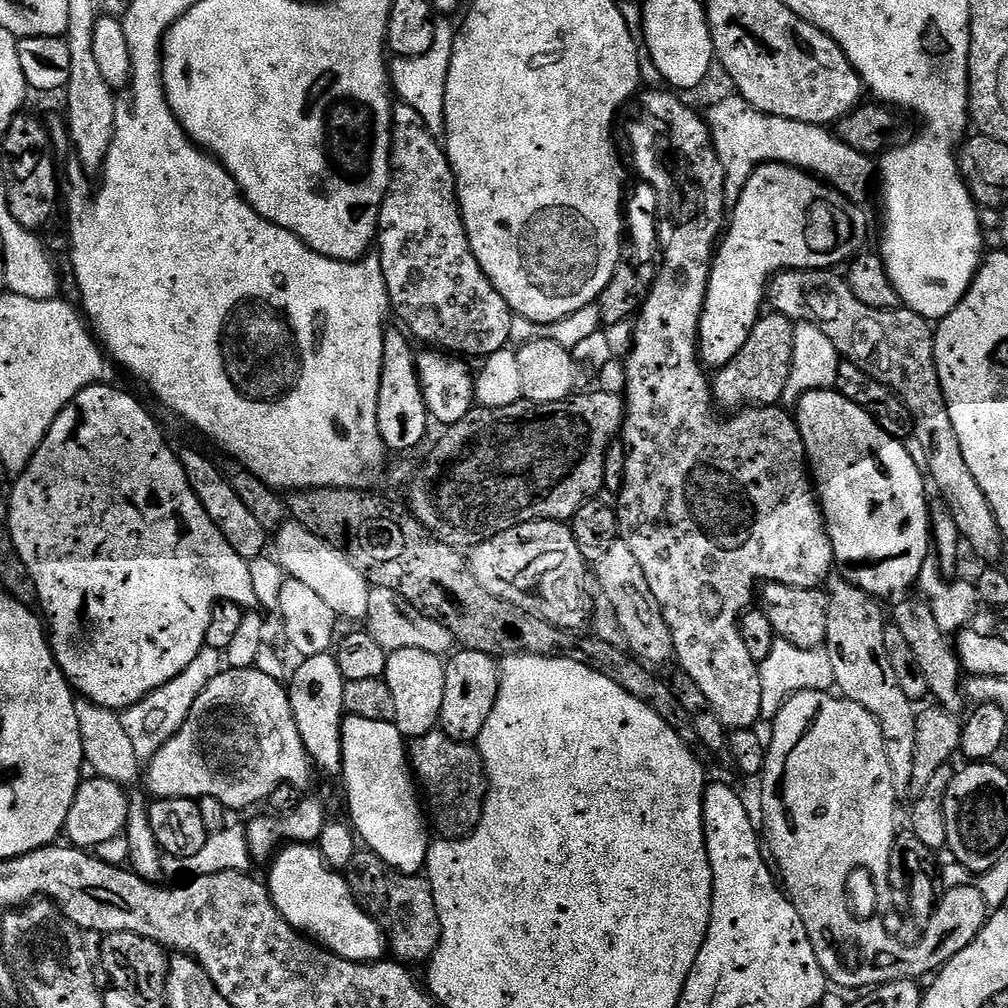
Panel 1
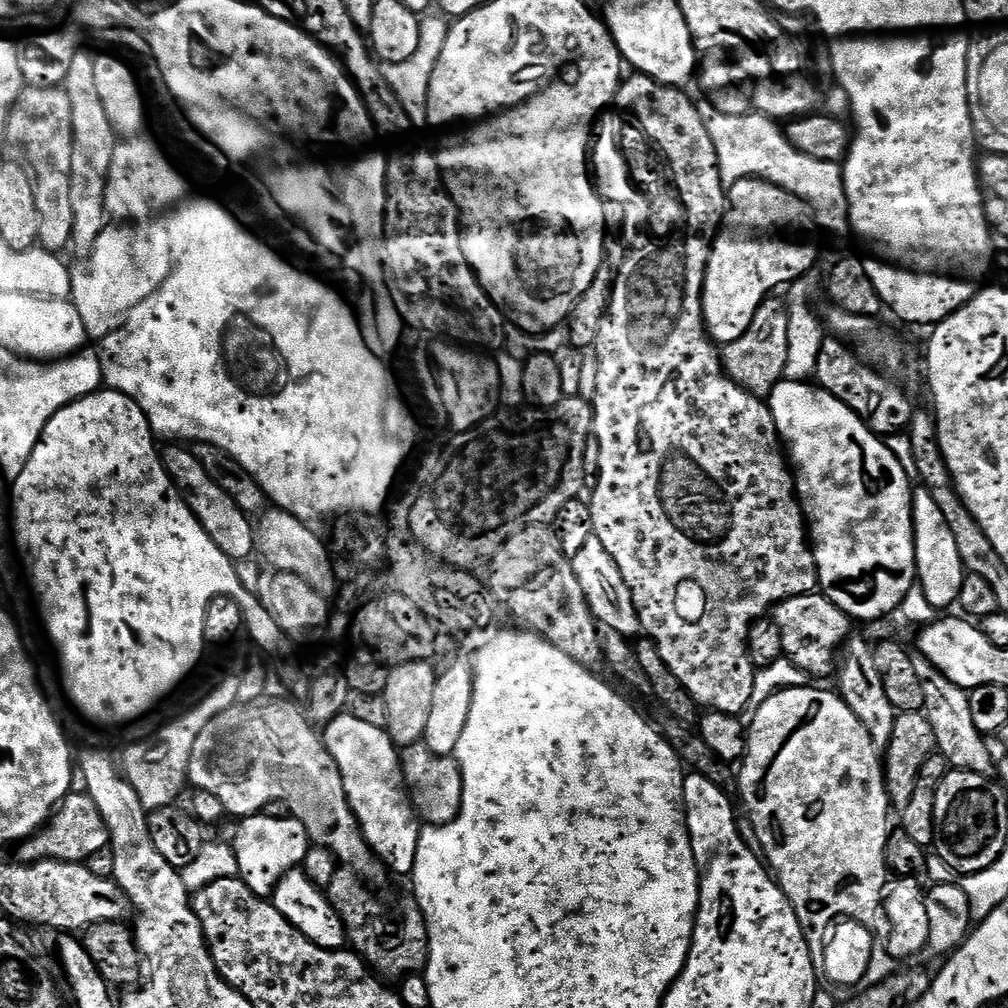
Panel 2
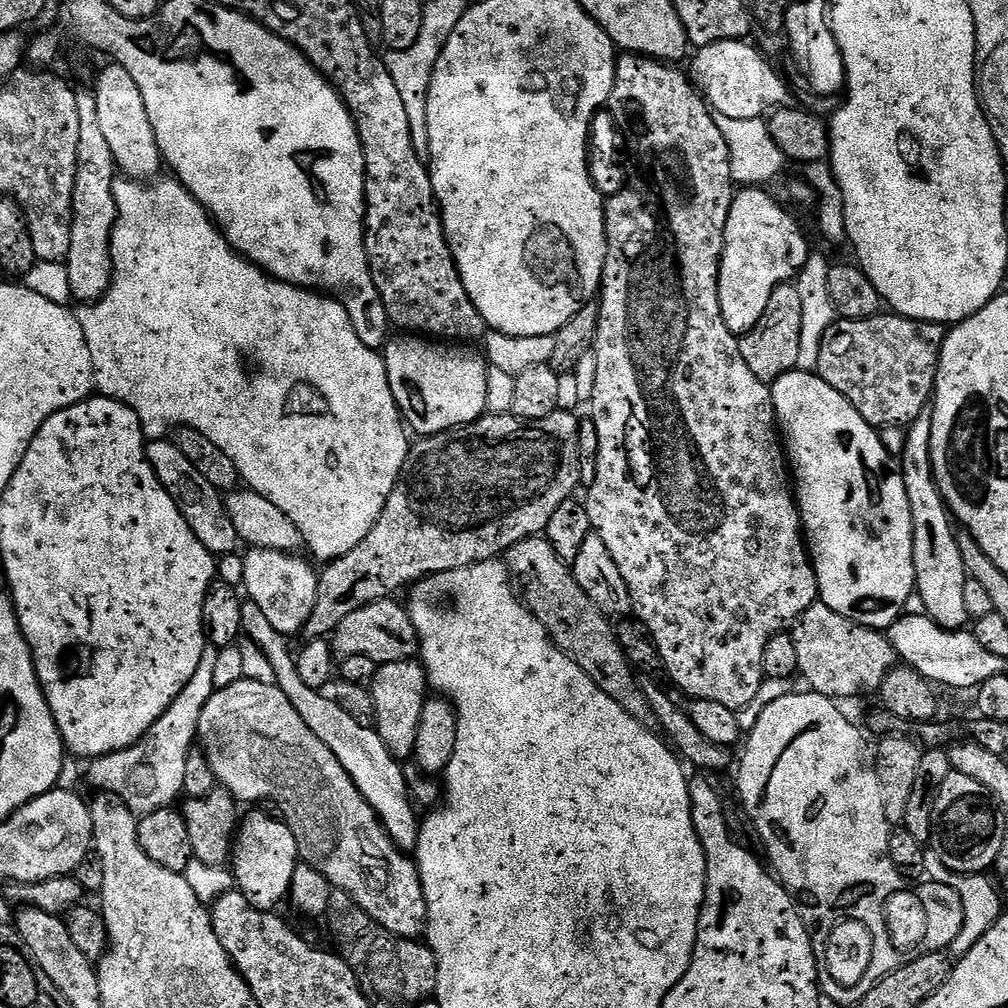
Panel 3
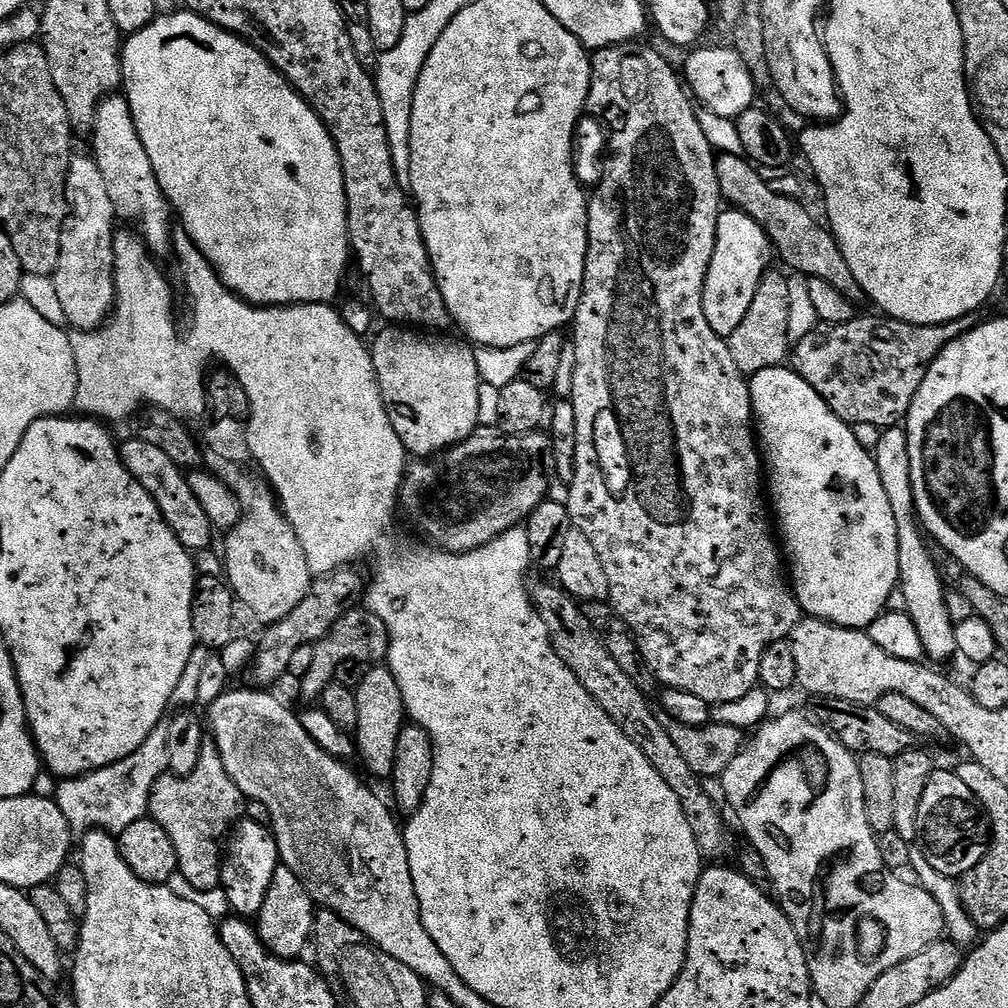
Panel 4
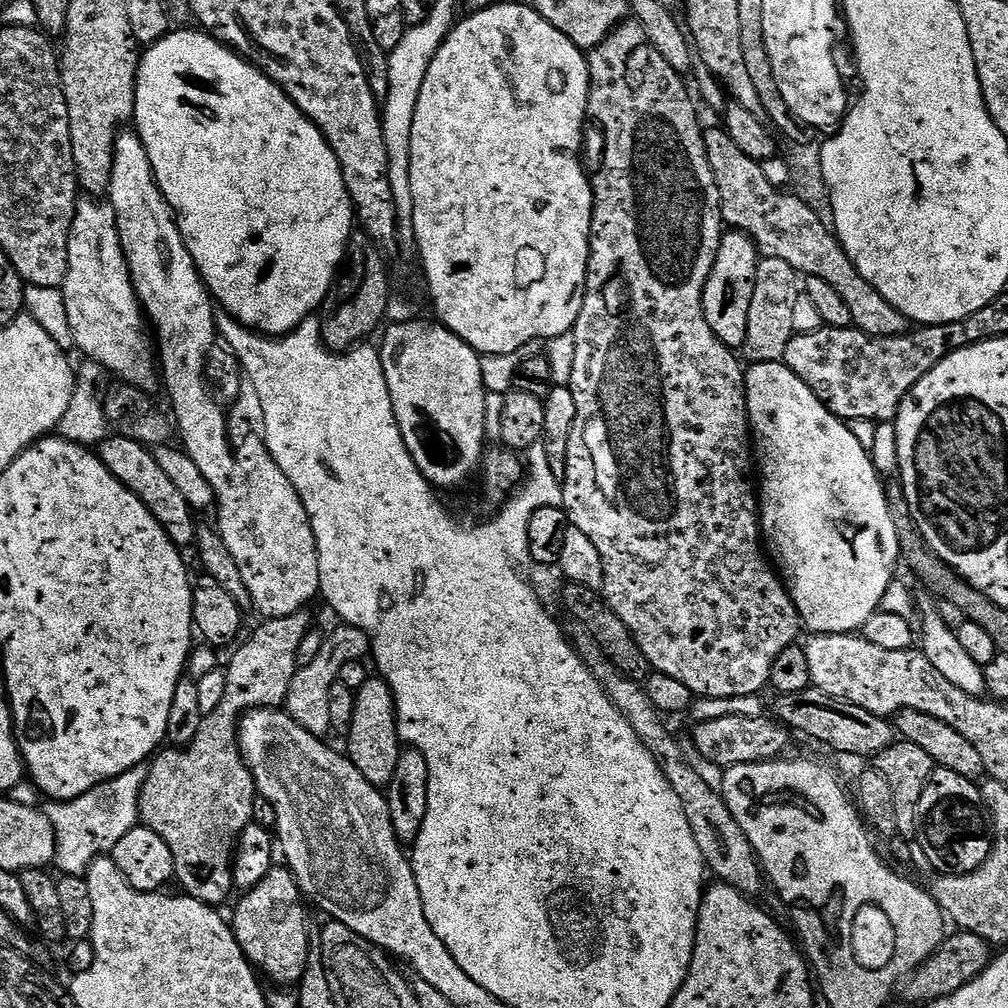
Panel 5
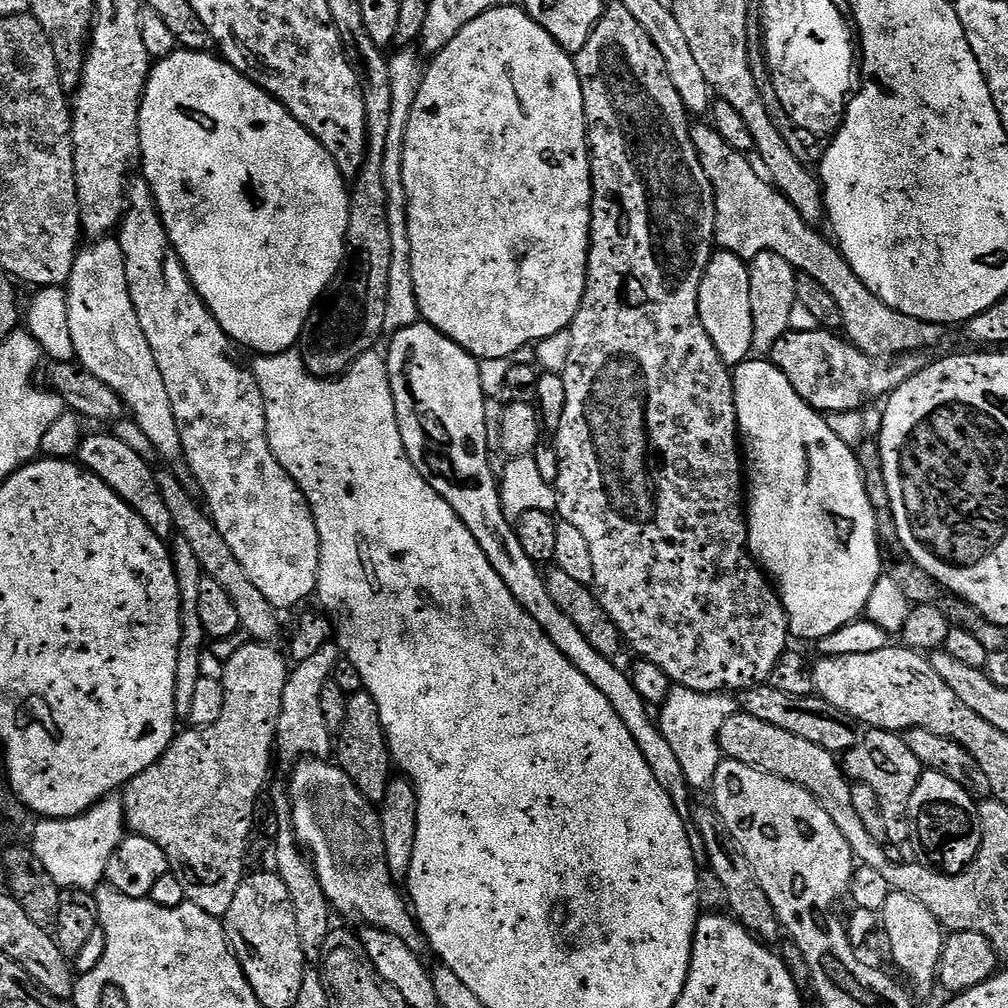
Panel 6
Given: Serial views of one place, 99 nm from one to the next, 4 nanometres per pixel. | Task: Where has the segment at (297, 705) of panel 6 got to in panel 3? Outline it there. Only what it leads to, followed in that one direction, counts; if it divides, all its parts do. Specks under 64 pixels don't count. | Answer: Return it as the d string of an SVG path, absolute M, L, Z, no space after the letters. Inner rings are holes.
M392 598L379 600L354 610L350 618L342 618L330 637L333 653L340 658L366 654L366 658L374 658L377 666L413 659L420 651L420 639L414 630L409 609L405 605L403 608L402 605L395 604L396 602Z

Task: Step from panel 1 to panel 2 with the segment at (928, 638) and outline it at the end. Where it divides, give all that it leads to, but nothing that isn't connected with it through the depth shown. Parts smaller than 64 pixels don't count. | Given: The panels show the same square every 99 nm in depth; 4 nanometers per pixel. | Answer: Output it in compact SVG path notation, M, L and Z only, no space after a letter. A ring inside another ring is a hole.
M913 655L912 661L914 670L922 682L923 711L927 715L930 726L934 726L936 752L948 759L949 769L995 777L998 764L995 759L992 761L992 752L988 749L989 741L978 730L978 726L974 726L974 717L970 714L969 689L950 682L946 674L939 672L922 655Z

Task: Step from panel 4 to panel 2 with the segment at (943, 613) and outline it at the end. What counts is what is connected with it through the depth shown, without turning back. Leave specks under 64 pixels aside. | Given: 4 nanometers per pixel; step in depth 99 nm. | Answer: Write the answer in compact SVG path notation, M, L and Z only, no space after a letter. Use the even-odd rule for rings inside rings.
M919 487L913 491L912 499L912 533L916 535L916 578L918 586L930 598L930 604L937 610L948 610L957 603L962 590L962 582L966 569L962 562L962 554L958 554L958 545L954 542L954 534L947 526L946 518L934 501L928 488Z

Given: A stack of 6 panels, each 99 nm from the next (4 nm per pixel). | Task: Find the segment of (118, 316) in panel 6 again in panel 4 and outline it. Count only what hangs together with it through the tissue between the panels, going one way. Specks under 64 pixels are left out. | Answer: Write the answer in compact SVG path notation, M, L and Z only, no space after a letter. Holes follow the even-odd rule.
M77 155L68 171L70 219L66 224L60 264L54 273L67 323L80 328L81 333L101 327L117 304L114 242L118 217L103 171L99 163L88 156Z

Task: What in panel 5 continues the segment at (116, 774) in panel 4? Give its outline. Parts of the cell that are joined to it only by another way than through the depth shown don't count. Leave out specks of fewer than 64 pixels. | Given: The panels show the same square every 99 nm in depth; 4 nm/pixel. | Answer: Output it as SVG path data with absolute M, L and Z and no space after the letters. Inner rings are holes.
M141 766L138 768L131 768L130 770L126 770L126 774L118 774L114 778L110 778L106 782L102 782L98 786L94 786L94 790L90 790L86 794L82 794L78 798L74 798L73 800L61 800L59 802L52 802L47 805L46 811L48 813L48 817L50 818L50 822L54 826L54 834L56 835L56 859L54 861L55 867L60 867L59 870L63 875L66 876L84 876L87 873L88 867L97 858L103 856L105 854L111 853L111 850L114 846L118 846L118 842L122 842L122 837L125 834L130 834L130 830L134 830L141 823L140 819L140 795L142 794L142 786L146 782L146 778L148 777L147 767Z

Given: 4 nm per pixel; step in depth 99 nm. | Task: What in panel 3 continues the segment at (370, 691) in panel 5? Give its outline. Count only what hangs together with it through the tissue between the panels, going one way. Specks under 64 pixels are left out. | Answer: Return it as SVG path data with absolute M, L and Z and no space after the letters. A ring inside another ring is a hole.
M413 658L379 665L374 682L370 685L370 691L373 698L374 727L377 734L383 738L393 756L397 758L411 757L416 746L418 722L422 718L422 706L430 692L423 663L419 659Z

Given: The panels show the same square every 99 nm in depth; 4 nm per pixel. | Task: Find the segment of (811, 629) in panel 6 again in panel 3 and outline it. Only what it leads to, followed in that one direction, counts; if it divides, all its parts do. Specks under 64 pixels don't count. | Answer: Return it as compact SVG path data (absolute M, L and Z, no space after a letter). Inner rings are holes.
M793 370L782 374L777 380L771 381L772 401L776 407L776 422L778 431L782 437L782 443L786 449L786 460L790 465L791 475L794 477L794 495L796 506L800 509L800 526L806 541L808 555L812 562L812 569L818 582L820 591L819 603L830 606L838 614L850 618L867 628L887 630L892 624L905 615L904 607L906 598L916 590L916 575L914 574L914 542L912 541L912 526L910 514L910 501L906 494L906 484L903 482L903 474L898 467L894 456L887 452L880 441L880 433L872 425L858 414L858 410L834 386L830 386L821 376L815 372L802 372Z

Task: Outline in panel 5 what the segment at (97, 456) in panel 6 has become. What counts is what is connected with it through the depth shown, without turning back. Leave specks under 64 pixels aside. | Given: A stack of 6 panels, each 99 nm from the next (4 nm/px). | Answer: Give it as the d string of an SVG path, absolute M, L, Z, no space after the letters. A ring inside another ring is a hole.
M112 434L99 444L98 455L120 482L131 492L138 494L138 498L142 498L142 502L152 511L154 518L158 518L162 530L166 530L166 534L175 542L177 548L188 550L195 545L198 521L195 520L197 517L194 515L194 509L186 502L182 490L178 490L178 486L170 482L170 477L162 470L162 466L158 466L149 445L132 440L129 436Z

